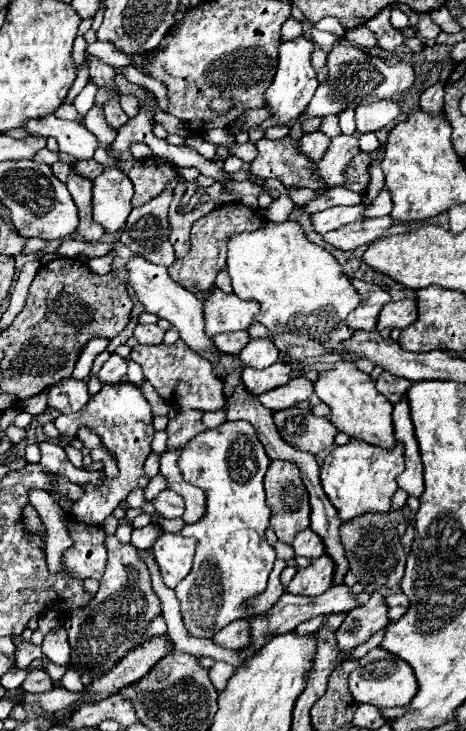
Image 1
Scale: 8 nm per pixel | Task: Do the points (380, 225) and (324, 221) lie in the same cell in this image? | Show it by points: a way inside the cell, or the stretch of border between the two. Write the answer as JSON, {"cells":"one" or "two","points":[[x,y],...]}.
{"cells":"two","points":[[323,235],[327,234],[327,232],[336,229],[341,229],[342,227],[345,227],[347,224],[357,223],[359,220],[365,218]]}

